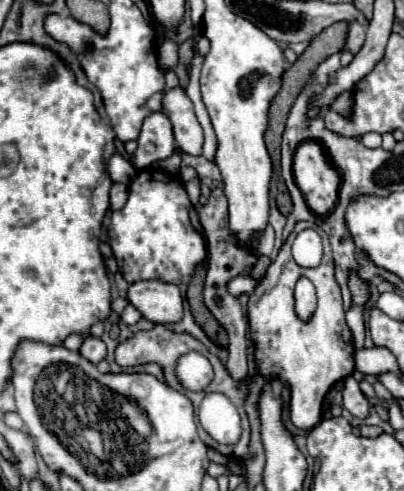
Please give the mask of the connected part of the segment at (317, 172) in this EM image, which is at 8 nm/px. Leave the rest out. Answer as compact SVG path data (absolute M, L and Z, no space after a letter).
M309 139L297 147L293 159L293 175L299 189L305 193L311 211L319 215L329 214L338 200L341 175L317 141Z

